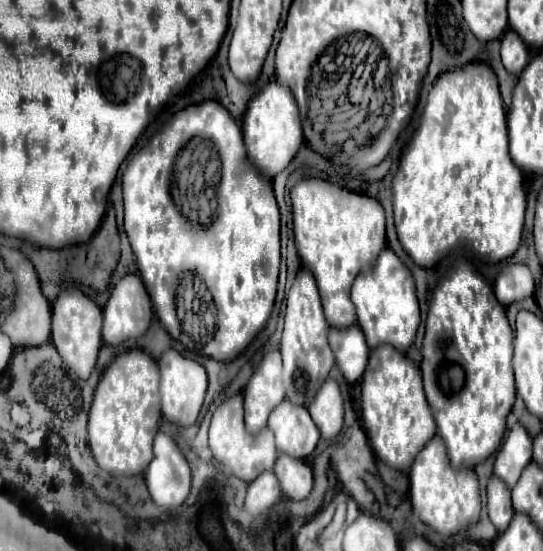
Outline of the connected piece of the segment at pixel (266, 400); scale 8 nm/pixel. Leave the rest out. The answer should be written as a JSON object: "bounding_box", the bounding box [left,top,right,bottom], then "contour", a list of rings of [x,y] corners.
{"bounding_box":[245,351,285,433],"contour":[[[269,351],[253,377],[249,379],[245,393],[245,427],[249,433],[259,433],[267,427],[269,413],[285,399],[285,387],[281,381],[281,353]]]}

